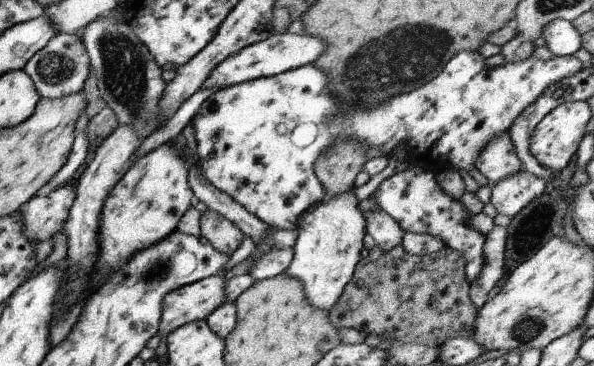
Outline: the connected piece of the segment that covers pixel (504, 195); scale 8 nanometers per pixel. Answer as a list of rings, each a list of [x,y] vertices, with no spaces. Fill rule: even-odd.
[[[521,169],[514,176],[508,176],[492,186],[491,203],[498,214],[514,218],[534,198],[544,194],[544,190],[546,190],[544,179]]]

